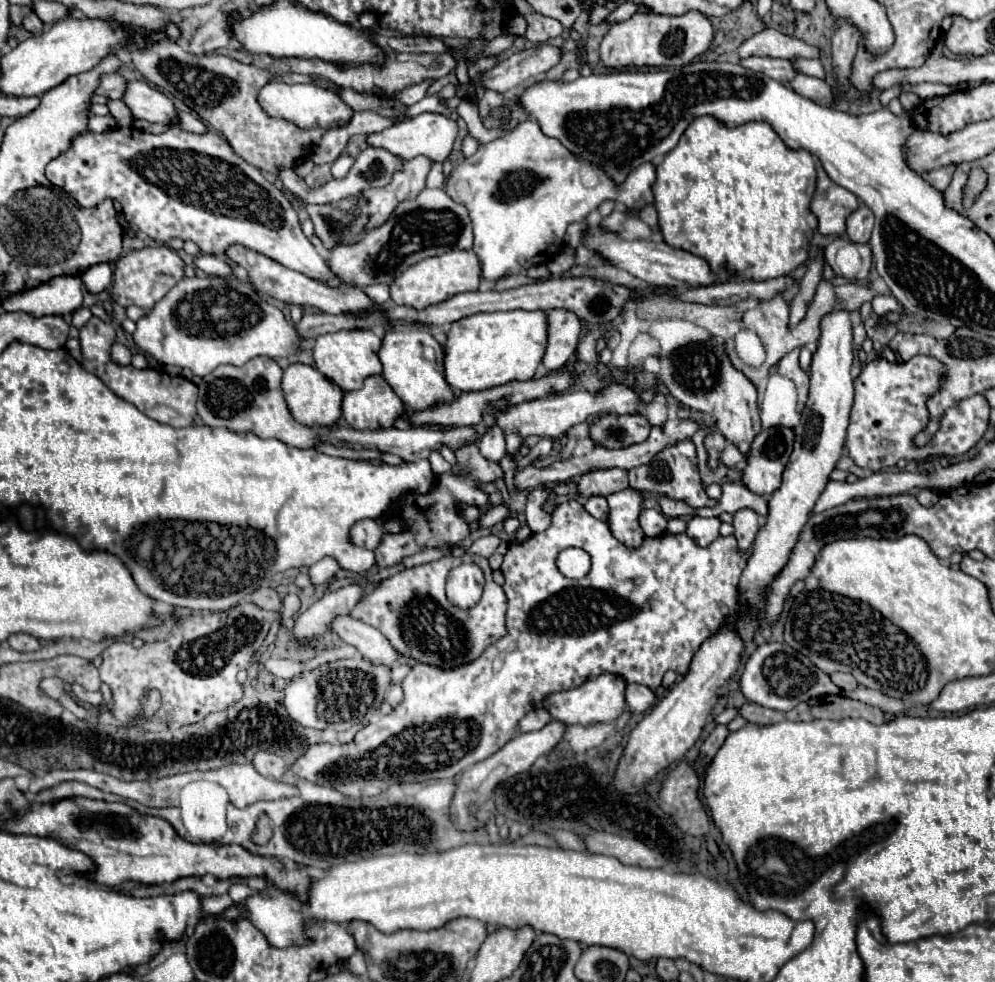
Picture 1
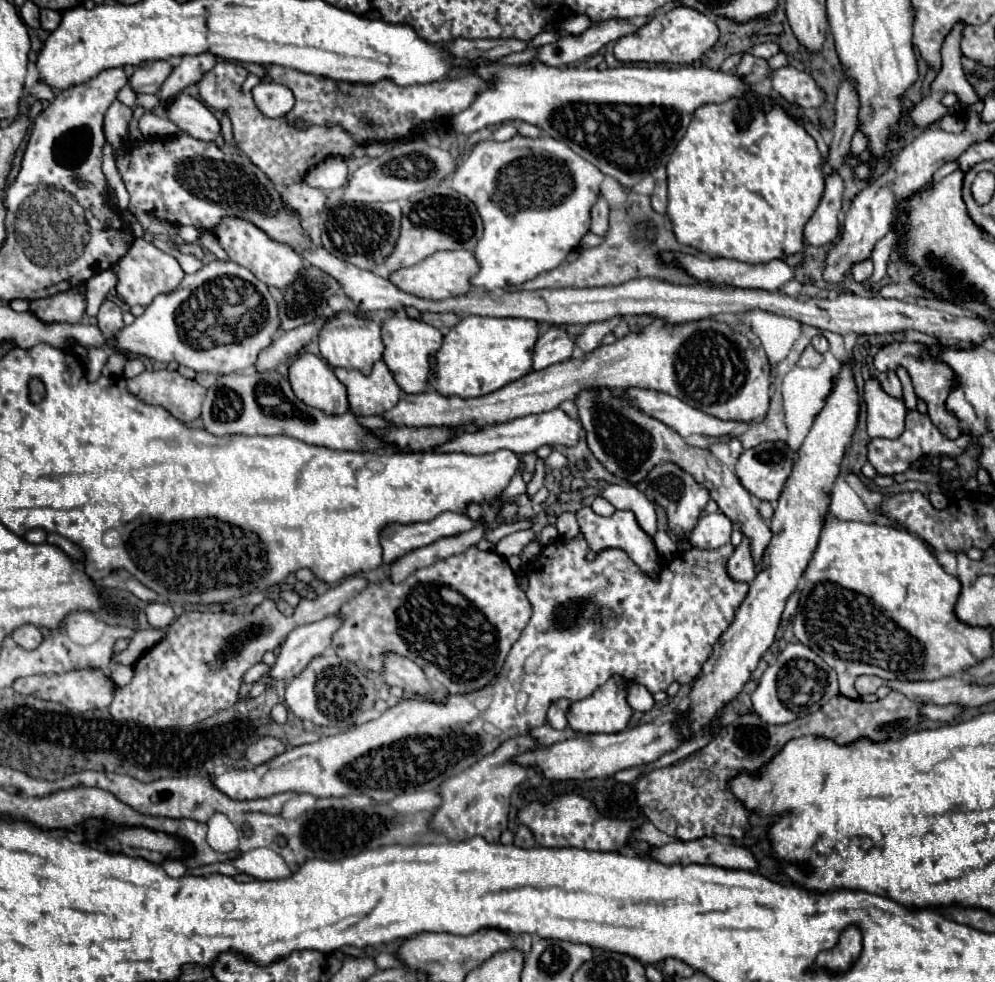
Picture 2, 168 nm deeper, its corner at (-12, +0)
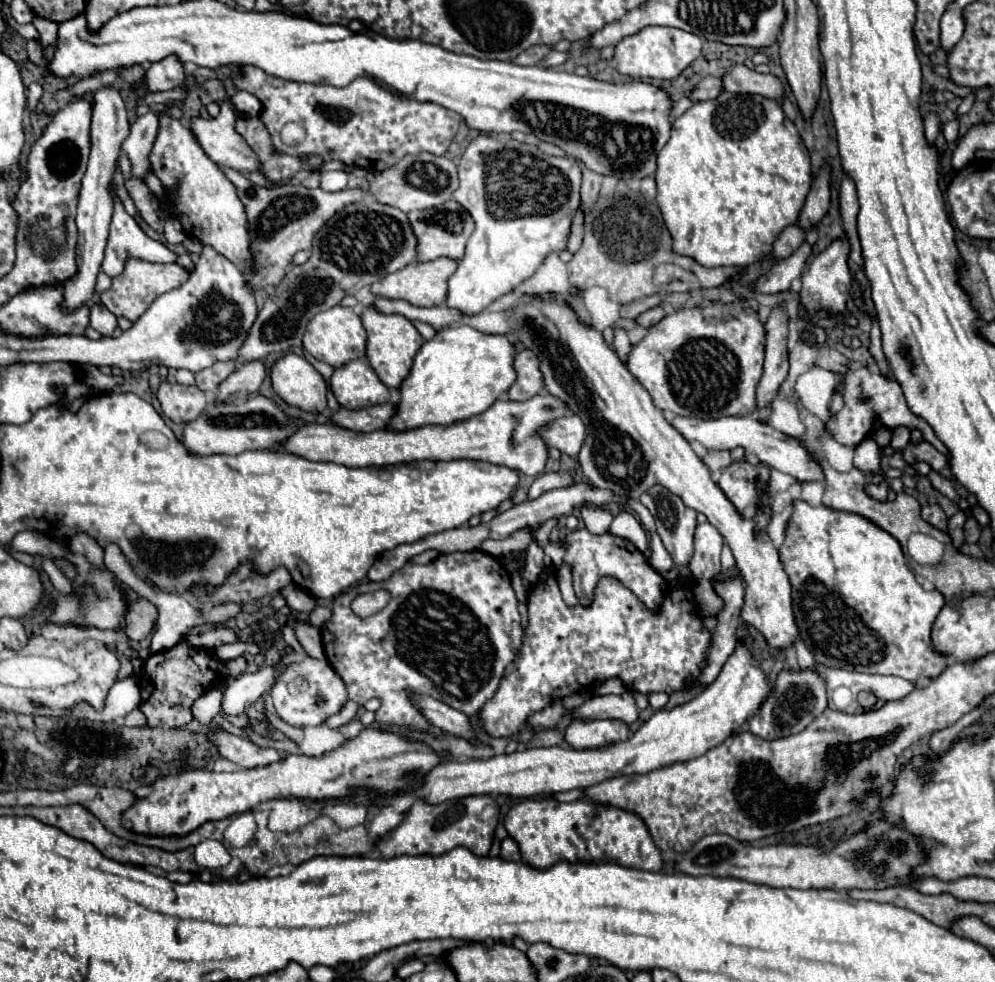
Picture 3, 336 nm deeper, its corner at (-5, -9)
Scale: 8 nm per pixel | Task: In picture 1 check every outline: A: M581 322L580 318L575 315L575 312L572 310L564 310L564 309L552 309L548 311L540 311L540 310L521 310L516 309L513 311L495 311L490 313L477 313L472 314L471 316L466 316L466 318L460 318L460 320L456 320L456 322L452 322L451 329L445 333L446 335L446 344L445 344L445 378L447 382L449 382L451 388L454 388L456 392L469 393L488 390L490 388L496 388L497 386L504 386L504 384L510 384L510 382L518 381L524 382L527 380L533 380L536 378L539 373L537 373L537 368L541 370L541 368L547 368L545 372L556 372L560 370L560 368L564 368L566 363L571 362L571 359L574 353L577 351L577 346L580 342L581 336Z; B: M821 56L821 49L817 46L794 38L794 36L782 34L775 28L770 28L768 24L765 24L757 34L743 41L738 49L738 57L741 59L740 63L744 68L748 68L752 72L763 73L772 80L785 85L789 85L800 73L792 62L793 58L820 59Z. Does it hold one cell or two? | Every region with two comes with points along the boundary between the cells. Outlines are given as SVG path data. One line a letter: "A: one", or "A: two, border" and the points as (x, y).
A: two, border (546, 311), (547, 342), (542, 355), (541, 367)
B: two, border (741, 59), (751, 55), (760, 55), (791, 60)

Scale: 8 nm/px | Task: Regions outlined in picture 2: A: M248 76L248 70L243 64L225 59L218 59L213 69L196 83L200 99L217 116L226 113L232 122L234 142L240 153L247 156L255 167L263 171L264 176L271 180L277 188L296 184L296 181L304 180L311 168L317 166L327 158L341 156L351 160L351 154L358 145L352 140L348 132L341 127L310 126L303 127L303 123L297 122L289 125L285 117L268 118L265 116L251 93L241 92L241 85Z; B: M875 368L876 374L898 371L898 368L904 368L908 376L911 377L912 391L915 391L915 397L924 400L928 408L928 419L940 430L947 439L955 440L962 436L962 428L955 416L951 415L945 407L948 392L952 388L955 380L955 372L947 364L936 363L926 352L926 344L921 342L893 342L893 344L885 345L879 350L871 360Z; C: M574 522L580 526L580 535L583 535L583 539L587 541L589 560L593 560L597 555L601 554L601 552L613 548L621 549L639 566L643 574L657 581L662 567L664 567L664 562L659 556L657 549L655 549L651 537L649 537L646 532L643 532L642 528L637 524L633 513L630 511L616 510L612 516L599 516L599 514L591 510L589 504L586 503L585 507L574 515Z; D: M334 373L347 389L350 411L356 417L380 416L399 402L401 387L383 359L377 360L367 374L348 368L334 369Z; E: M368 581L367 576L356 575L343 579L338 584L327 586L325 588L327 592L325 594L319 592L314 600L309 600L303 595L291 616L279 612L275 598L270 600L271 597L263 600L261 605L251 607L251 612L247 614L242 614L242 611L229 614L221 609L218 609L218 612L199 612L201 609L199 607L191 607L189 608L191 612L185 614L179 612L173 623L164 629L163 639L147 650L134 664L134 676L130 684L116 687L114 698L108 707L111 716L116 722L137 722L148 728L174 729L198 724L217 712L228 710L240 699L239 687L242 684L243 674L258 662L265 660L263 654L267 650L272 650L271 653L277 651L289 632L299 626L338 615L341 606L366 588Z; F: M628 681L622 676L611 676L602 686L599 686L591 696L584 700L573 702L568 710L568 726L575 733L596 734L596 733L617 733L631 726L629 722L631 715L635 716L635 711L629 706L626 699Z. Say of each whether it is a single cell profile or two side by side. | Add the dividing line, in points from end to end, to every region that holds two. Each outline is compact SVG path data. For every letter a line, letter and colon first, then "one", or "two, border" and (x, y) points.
A: one
B: one
C: one
D: one
E: one
F: one

